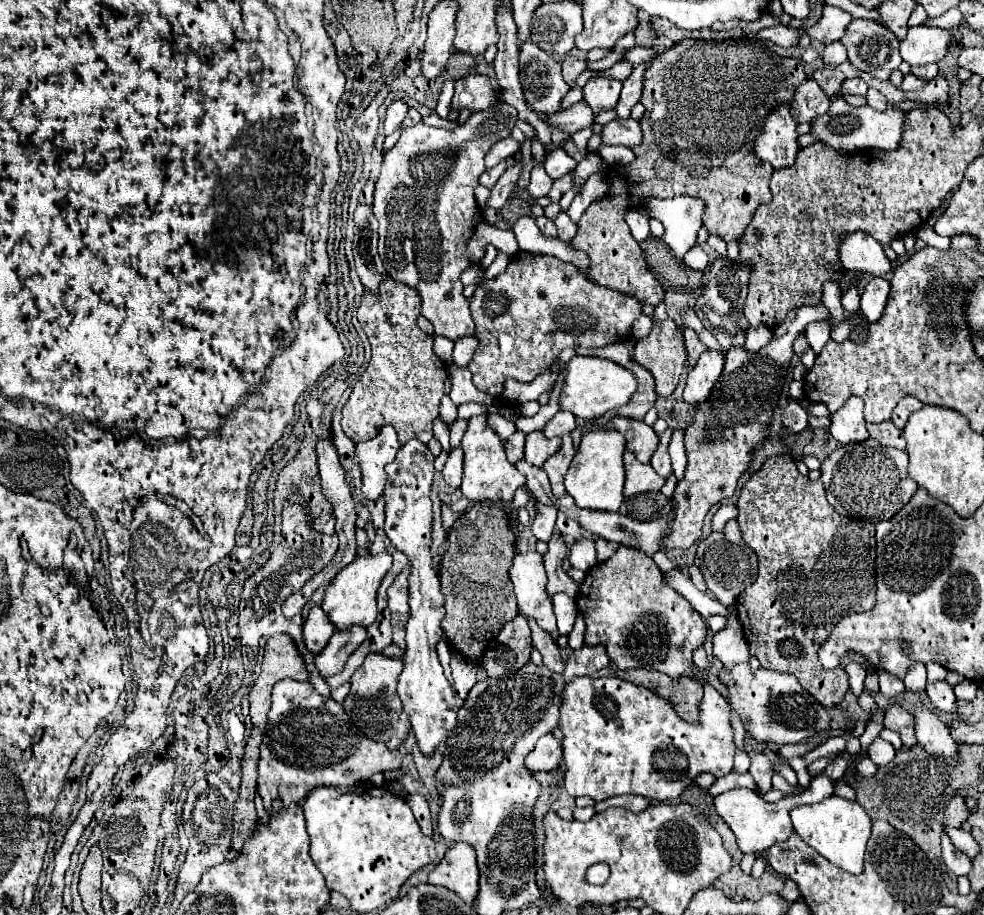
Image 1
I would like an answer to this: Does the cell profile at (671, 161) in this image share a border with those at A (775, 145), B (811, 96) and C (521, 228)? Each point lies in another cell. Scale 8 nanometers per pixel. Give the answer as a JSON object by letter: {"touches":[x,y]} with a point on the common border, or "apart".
{"A":{"touches":[760,132]},"B":{"touches":[795,88]},"C":{"touches":[586,252]}}

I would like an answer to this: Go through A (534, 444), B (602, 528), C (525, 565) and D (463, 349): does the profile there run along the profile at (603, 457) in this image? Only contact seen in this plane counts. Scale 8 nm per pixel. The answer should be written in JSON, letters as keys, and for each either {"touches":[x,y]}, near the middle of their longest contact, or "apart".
{"A":"apart","B":{"touches":[588,508]},"C":"apart","D":"apart"}

